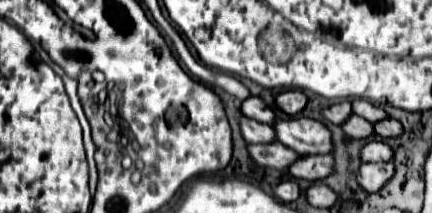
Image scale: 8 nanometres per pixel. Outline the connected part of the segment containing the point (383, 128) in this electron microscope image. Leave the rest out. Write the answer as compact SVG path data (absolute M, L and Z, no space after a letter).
M386 118L386 120L380 120L380 122L374 122L374 132L382 138L400 136L402 134L402 124L392 120L392 118Z

